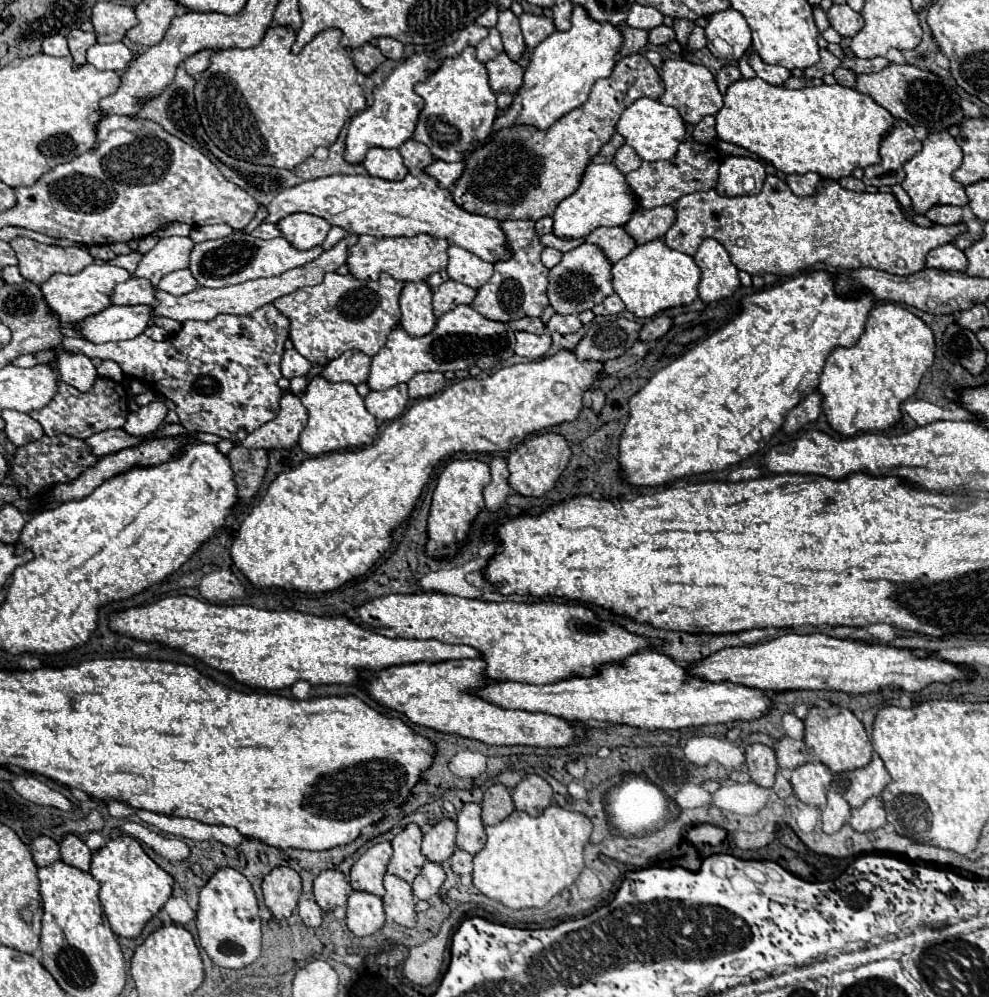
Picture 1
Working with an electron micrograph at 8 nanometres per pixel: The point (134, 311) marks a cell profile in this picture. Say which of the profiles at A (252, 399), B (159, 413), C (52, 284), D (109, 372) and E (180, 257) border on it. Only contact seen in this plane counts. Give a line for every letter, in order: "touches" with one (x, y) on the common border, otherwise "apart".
A: touches (111, 340)
B: apart
C: touches (96, 313)
D: apart
E: apart

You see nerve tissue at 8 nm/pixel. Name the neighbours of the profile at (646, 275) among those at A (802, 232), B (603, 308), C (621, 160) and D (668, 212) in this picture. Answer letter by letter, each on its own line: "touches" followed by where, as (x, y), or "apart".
A: touches (675, 248)
B: touches (620, 298)
C: apart
D: touches (650, 240)

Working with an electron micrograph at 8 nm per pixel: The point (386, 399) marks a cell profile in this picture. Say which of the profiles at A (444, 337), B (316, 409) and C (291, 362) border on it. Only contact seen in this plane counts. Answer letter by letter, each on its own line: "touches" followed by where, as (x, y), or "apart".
A: touches (390, 387)
B: touches (370, 412)
C: apart

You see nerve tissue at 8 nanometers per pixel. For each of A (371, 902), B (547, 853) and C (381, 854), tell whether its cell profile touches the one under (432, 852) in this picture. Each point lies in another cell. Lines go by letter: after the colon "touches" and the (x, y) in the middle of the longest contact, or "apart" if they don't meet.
A: apart
B: apart
C: apart

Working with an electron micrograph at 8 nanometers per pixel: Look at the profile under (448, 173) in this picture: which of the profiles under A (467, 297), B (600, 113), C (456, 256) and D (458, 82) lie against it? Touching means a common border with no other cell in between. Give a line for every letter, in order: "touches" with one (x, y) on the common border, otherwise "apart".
A: apart
B: touches (459, 176)
C: apart
D: touches (448, 162)

